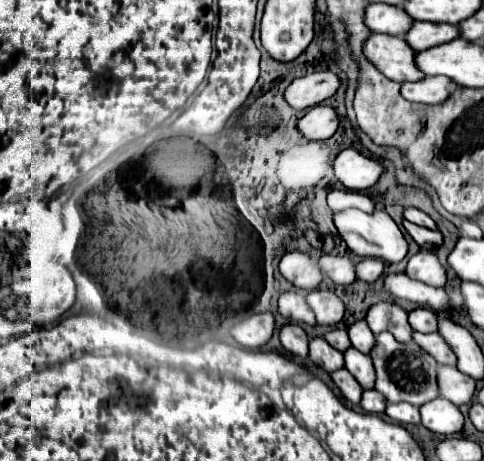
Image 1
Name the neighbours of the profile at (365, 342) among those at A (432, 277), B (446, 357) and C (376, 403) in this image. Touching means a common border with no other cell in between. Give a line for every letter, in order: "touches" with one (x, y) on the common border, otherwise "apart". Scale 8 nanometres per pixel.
A: apart
B: apart
C: apart

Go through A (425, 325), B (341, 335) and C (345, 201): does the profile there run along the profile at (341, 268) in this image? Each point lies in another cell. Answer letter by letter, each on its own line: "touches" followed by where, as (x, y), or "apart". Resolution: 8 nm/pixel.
A: apart
B: apart
C: apart

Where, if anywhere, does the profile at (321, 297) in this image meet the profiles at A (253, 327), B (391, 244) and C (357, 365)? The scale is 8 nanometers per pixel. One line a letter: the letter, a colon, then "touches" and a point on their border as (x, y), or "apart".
A: apart
B: apart
C: apart

